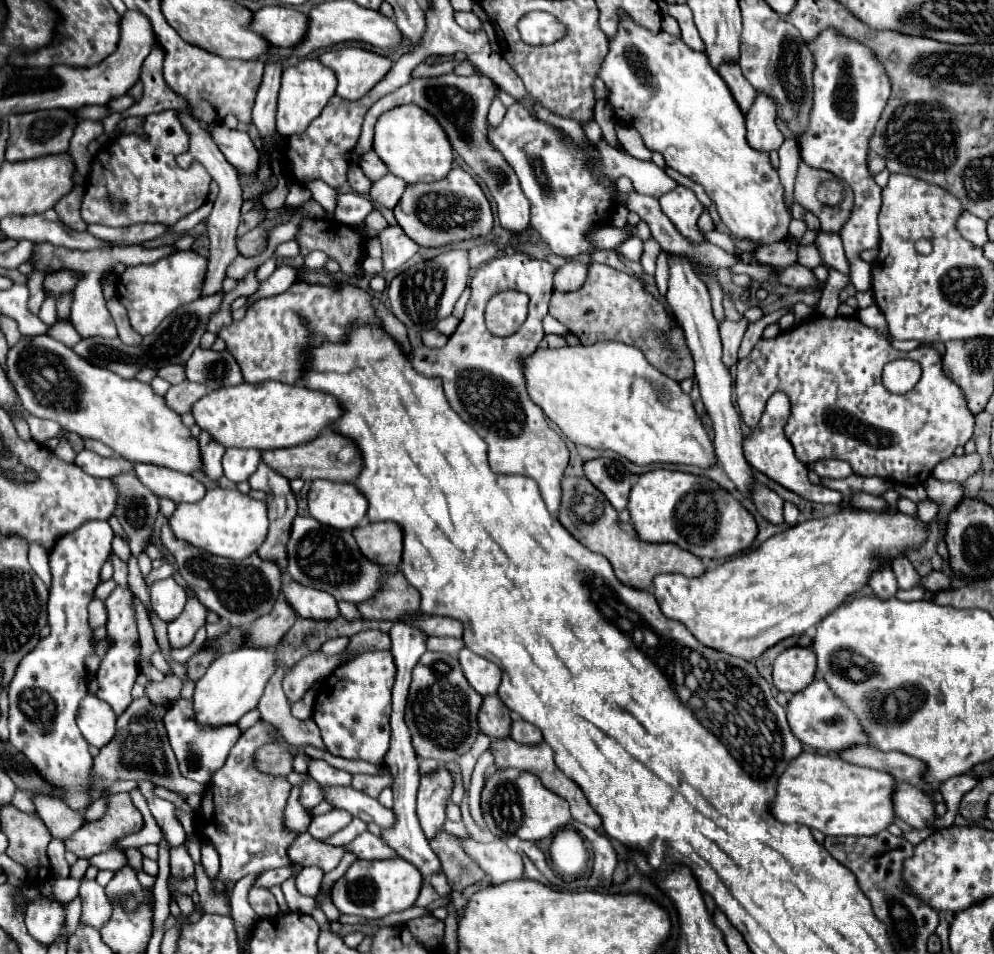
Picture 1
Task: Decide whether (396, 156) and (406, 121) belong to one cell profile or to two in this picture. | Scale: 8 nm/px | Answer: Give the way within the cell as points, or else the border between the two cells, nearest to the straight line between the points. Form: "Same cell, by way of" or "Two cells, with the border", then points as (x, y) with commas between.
Same cell, by way of (399, 139)

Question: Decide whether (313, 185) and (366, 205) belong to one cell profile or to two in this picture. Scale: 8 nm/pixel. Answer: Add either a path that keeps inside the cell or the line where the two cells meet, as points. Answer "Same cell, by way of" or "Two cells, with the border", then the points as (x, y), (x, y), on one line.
Two cells, with the border (333, 217), (336, 198), (339, 194)

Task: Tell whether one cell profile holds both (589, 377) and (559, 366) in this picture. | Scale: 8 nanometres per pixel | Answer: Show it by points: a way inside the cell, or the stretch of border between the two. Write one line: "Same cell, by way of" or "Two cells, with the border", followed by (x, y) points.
Same cell, by way of (573, 380)

